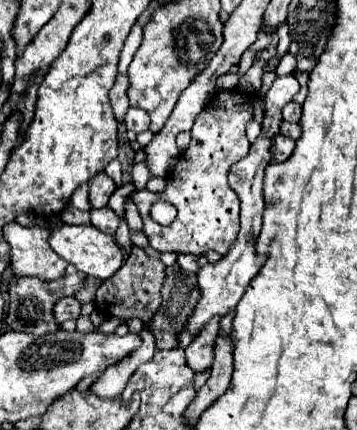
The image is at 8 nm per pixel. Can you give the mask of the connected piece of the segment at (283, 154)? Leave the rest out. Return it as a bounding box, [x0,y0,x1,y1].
[273,134,295,162]

